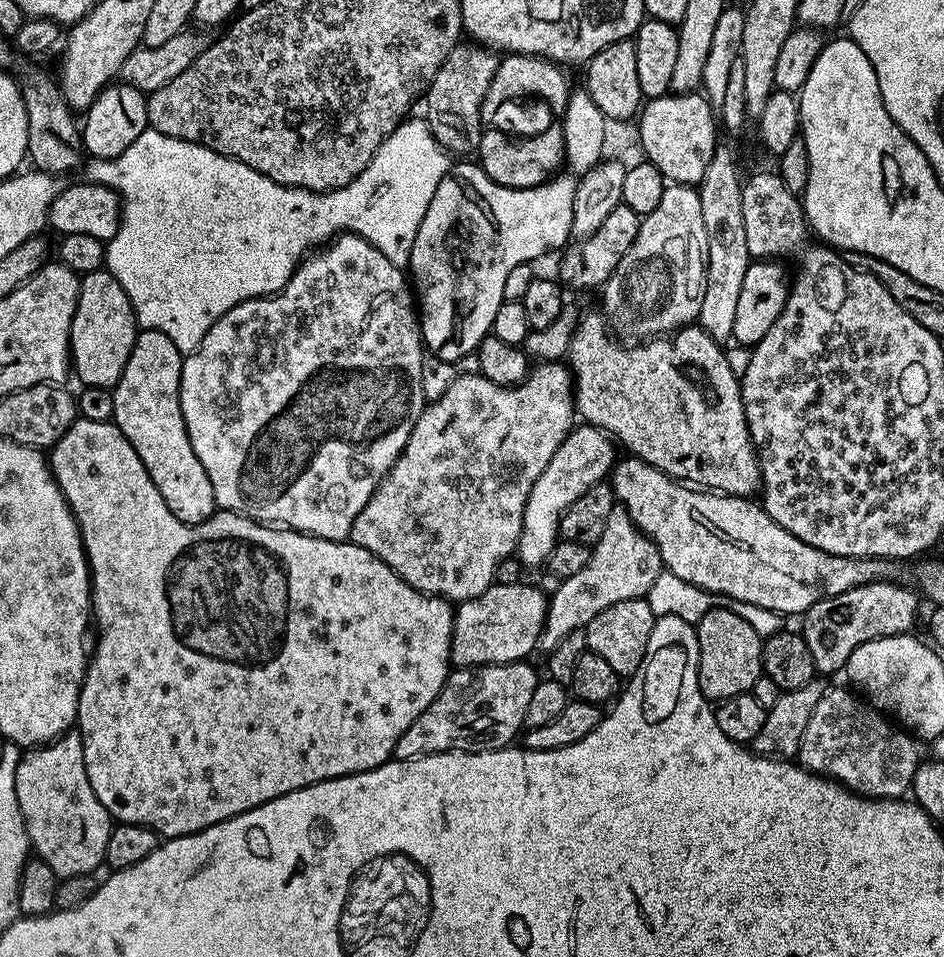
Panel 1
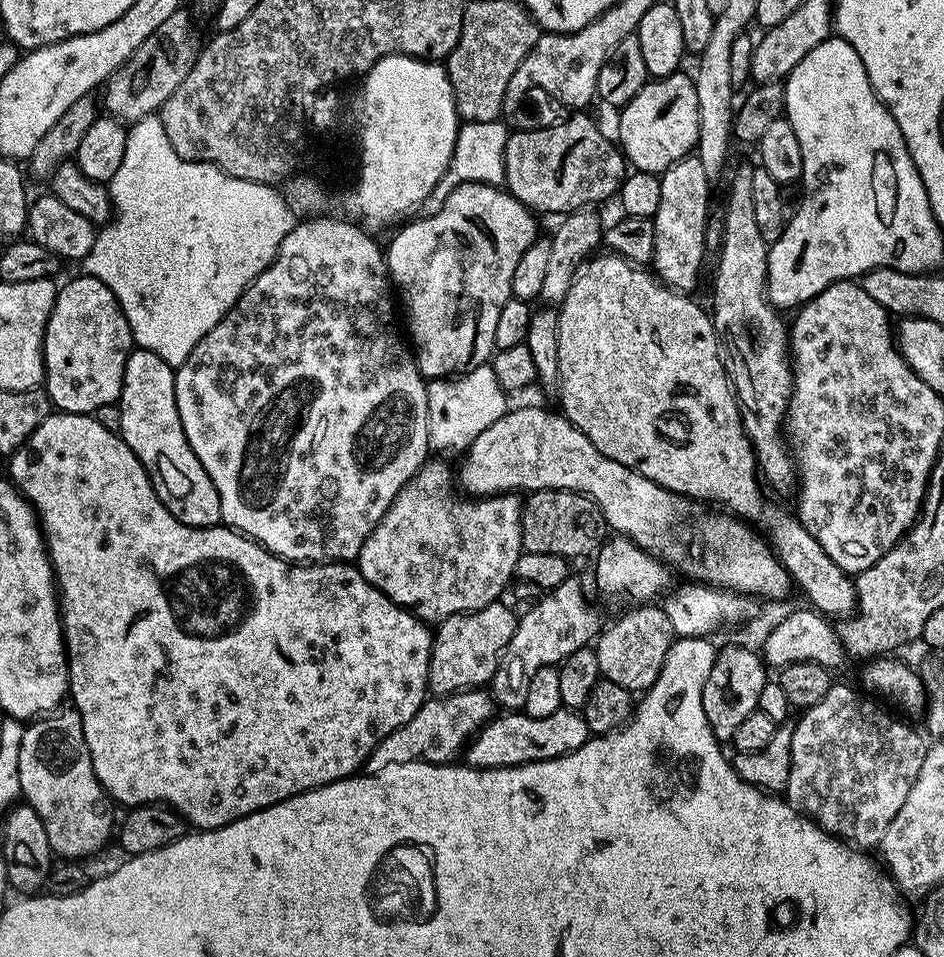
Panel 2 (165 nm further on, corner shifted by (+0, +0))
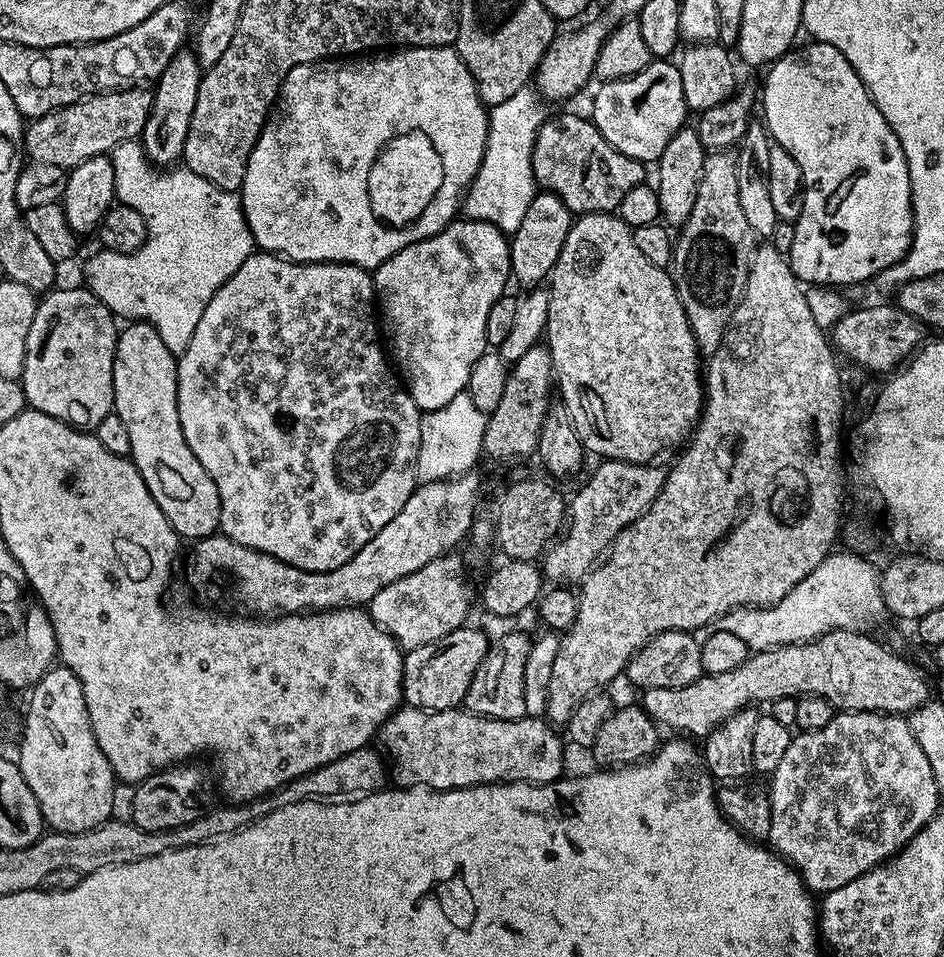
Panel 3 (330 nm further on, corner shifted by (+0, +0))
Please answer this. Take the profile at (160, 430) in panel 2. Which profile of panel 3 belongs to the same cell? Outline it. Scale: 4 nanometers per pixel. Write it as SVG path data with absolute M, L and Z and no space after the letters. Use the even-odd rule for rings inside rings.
M132 322L119 329L114 350L114 411L126 422L130 434L131 461L142 474L154 502L172 523L172 529L185 541L195 542L213 535L220 526L218 486L209 478L202 462L194 458L194 450L186 446L182 422L178 418L177 353L166 350L166 342L158 338L158 330L143 322Z

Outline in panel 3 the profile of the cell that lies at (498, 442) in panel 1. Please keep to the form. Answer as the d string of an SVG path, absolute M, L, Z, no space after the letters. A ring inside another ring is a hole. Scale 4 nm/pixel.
M460 554L434 558L434 562L426 562L422 570L406 574L406 578L398 578L398 582L390 586L382 586L382 590L378 590L366 605L372 621L388 631L400 643L401 649L438 642L438 638L446 638L446 634L469 623L468 611L472 608L472 600L474 604L474 588L472 592L463 558L456 555Z

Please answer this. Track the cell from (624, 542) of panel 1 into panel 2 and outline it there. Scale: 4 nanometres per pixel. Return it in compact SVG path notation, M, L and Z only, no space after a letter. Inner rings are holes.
M569 578L562 586L545 591L529 613L519 617L514 630L514 638L506 646L500 665L490 681L490 695L504 710L523 709L526 702L526 689L530 687L530 678L538 670L559 666L574 650L589 647L601 631L600 616L588 605L584 597L584 588Z

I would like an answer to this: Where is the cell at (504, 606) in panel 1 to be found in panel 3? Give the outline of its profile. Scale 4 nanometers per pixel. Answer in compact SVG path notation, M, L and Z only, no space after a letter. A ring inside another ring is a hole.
M476 626L459 628L446 634L446 638L438 638L438 642L407 649L404 652L403 703L409 708L430 712L460 708L466 698L466 690L470 690L478 669L484 667L489 651L486 634Z

